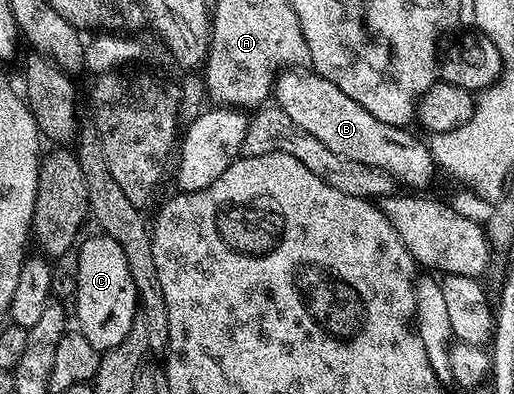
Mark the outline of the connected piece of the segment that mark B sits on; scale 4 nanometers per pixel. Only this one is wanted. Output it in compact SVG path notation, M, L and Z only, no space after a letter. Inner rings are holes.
M284 70L275 77L273 100L282 112L289 114L301 130L309 130L313 138L325 142L333 154L353 158L353 162L365 162L365 166L377 166L388 172L400 185L408 184L408 189L419 190L437 173L431 149L415 136L407 133L406 127L389 126L381 118L373 118L365 106L353 102L345 90L319 75L314 70Z

